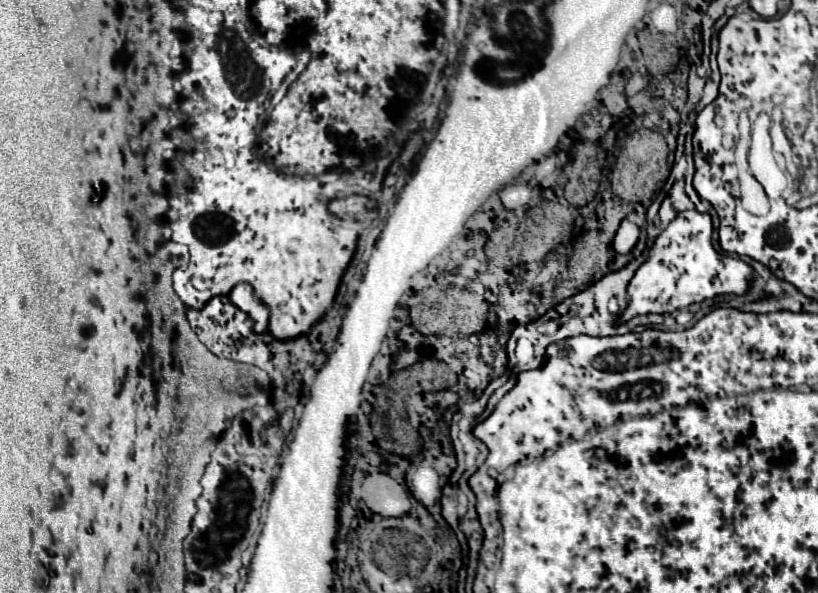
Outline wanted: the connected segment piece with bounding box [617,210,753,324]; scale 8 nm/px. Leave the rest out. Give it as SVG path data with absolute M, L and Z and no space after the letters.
M697 210L679 212L677 218L657 236L651 248L651 258L639 266L629 282L629 304L625 312L621 312L617 324L625 324L635 316L645 314L669 314L719 294L747 294L753 282L753 268L739 258L721 256L711 244L712 233L709 214Z

